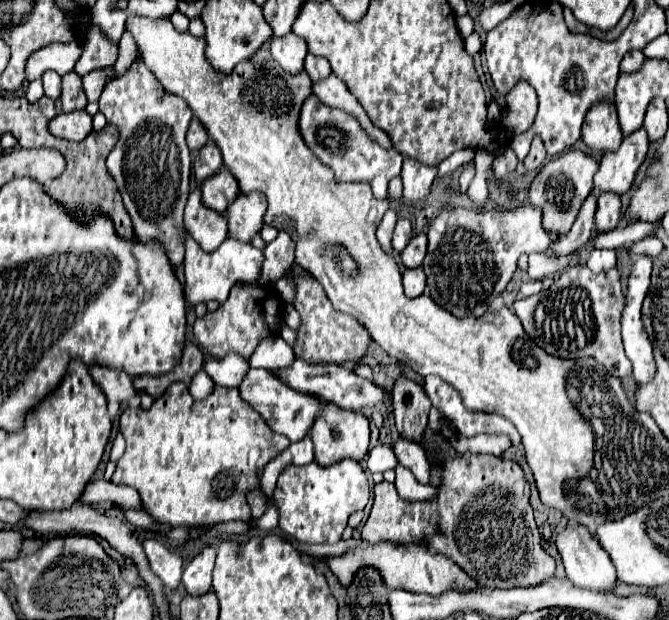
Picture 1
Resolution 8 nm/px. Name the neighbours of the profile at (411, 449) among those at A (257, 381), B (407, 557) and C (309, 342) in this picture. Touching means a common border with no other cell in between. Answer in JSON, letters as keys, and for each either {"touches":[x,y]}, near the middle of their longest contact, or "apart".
{"A":"apart","B":"apart","C":"apart"}

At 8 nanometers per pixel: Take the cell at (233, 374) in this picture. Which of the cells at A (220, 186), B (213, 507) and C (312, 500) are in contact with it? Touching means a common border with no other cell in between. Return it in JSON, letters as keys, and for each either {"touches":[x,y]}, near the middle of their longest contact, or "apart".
{"A":"apart","B":{"touches":[227,386]},"C":"apart"}

